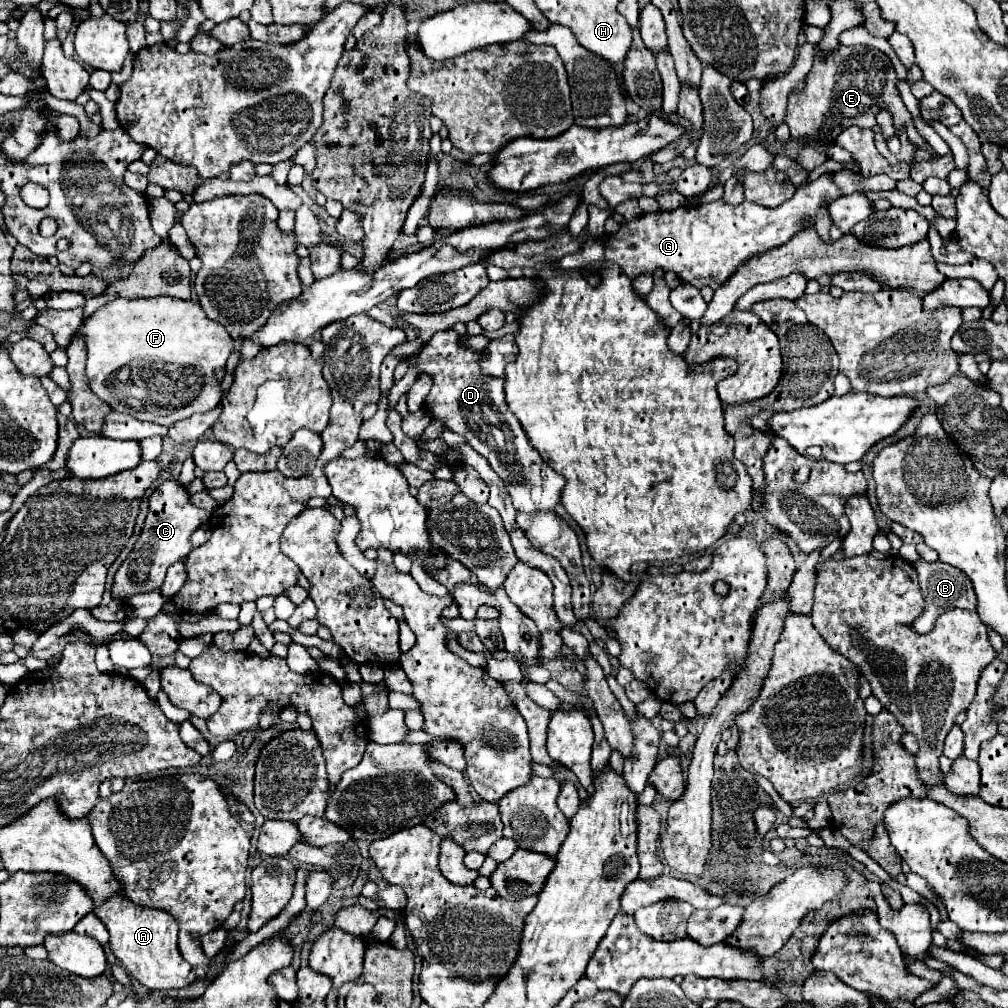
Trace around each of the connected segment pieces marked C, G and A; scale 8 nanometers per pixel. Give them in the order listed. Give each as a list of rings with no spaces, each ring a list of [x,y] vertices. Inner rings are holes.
[[[176,479],[162,481],[162,485],[158,485],[148,497],[148,505],[148,517],[144,521],[142,533],[134,543],[134,549],[116,571],[112,599],[124,601],[126,597],[158,589],[164,583],[166,569],[174,561],[182,561],[184,555],[192,551],[190,535],[210,519],[210,513],[204,513],[204,509],[196,509],[196,505],[190,503],[190,493]]]
[[[824,173],[816,181],[806,181],[800,185],[792,199],[776,209],[768,209],[756,203],[740,203],[736,207],[720,201],[676,211],[656,211],[642,215],[634,221],[620,225],[618,233],[608,235],[604,241],[604,261],[618,263],[624,275],[636,279],[638,275],[652,275],[656,269],[672,271],[680,281],[690,283],[698,289],[710,287],[718,289],[730,275],[744,265],[750,257],[764,253],[772,247],[784,245],[790,237],[804,229],[802,221],[810,225],[816,223],[816,211],[822,205],[830,205],[842,197],[842,191],[834,183],[832,173]]]
[[[118,893],[96,907],[96,917],[110,933],[112,953],[144,989],[152,991],[160,987],[182,987],[196,981],[194,967],[188,965],[188,961],[184,961],[178,951],[178,923],[166,911],[136,905],[124,893]]]

